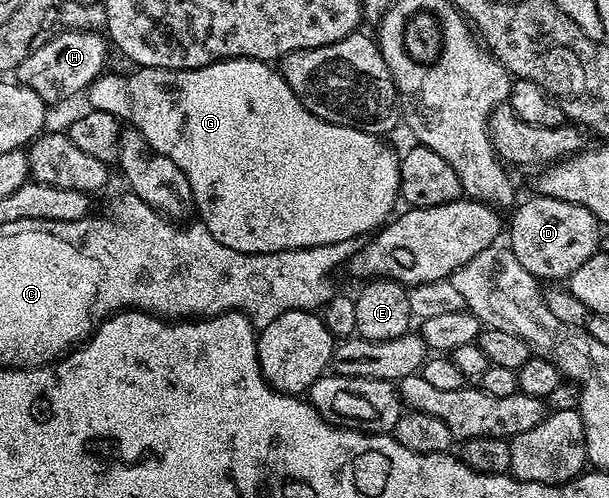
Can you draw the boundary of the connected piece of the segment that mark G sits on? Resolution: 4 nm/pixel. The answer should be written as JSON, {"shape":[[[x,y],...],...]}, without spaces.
{"shape":[[[231,57],[231,58],[230,58],[230,59],[226,59],[226,60],[225,60],[225,61],[215,61],[215,62],[214,62],[214,63],[210,63],[210,64],[209,64],[209,65],[207,65],[207,66],[206,66],[206,67],[198,67],[198,68],[197,68],[197,69],[146,69],[146,68],[143,68],[143,67],[136,67],[136,68],[133,68],[133,69],[132,69],[132,70],[131,70],[131,71],[132,71],[132,72],[133,72],[133,73],[111,73],[111,71],[108,71],[108,72],[105,72],[105,73],[104,73],[104,74],[103,74],[103,75],[101,75],[101,76],[99,76],[99,77],[97,77],[97,79],[96,79],[96,82],[94,82],[94,84],[93,84],[93,85],[89,85],[89,86],[88,86],[88,88],[87,88],[87,90],[86,90],[86,98],[87,98],[87,97],[88,97],[88,101],[89,101],[89,103],[90,103],[90,104],[88,104],[88,105],[89,105],[89,106],[91,106],[91,108],[92,108],[92,109],[97,109],[97,110],[98,110],[98,111],[104,111],[104,112],[109,112],[109,113],[110,113],[110,115],[112,115],[112,116],[114,116],[114,117],[117,117],[117,118],[119,118],[119,119],[120,119],[120,121],[121,121],[121,122],[124,122],[124,123],[127,123],[127,124],[128,124],[128,125],[129,125],[129,126],[131,126],[131,128],[133,128],[133,129],[137,129],[137,130],[138,130],[138,131],[142,131],[142,135],[143,135],[143,136],[144,136],[144,138],[145,138],[145,139],[146,139],[146,143],[150,143],[150,147],[154,147],[154,151],[155,151],[155,152],[156,152],[156,153],[161,153],[161,154],[162,154],[162,155],[166,155],[166,159],[171,159],[171,160],[172,160],[172,162],[173,162],[173,163],[178,163],[178,167],[182,167],[182,175],[186,175],[186,183],[190,183],[190,191],[191,191],[191,192],[192,192],[192,203],[193,203],[193,206],[194,206],[194,209],[195,209],[195,212],[196,212],[196,213],[197,213],[197,214],[198,214],[198,213],[199,213],[199,212],[200,212],[200,217],[198,217],[198,221],[199,221],[199,224],[202,224],[202,225],[204,225],[204,226],[205,226],[205,227],[206,227],[206,228],[208,228],[208,230],[209,230],[209,231],[210,231],[210,235],[214,235],[214,239],[218,239],[218,243],[222,243],[222,247],[230,247],[230,248],[231,248],[231,249],[233,249],[233,250],[234,250],[234,251],[242,251],[242,252],[243,252],[243,253],[277,253],[277,252],[278,252],[278,251],[290,251],[290,250],[291,250],[291,249],[309,249],[309,248],[310,248],[310,247],[322,247],[322,246],[323,246],[323,245],[325,245],[325,244],[326,244],[326,243],[342,243],[342,242],[343,242],[343,241],[356,241],[356,240],[357,240],[357,239],[360,239],[360,236],[362,236],[362,235],[363,235],[363,233],[368,233],[368,232],[369,232],[369,233],[368,233],[368,234],[371,234],[371,233],[372,233],[372,232],[373,232],[373,231],[376,231],[376,230],[379,230],[379,229],[380,229],[380,228],[381,228],[381,226],[383,226],[383,225],[384,225],[384,224],[385,224],[385,222],[387,222],[387,221],[388,221],[388,220],[389,220],[389,218],[391,218],[391,217],[392,217],[392,216],[393,216],[393,213],[394,213],[394,210],[392,210],[392,208],[394,208],[394,207],[395,207],[395,205],[396,205],[396,201],[397,201],[397,205],[398,205],[398,198],[399,198],[399,197],[400,197],[400,157],[399,157],[399,156],[398,156],[398,153],[395,153],[395,151],[394,151],[394,150],[392,150],[392,149],[391,149],[391,147],[390,147],[390,146],[388,146],[388,145],[387,145],[387,143],[386,143],[386,142],[384,142],[384,141],[387,141],[387,140],[385,140],[385,138],[384,138],[384,137],[383,137],[383,136],[380,136],[380,135],[377,135],[377,134],[374,134],[374,133],[367,133],[367,132],[366,132],[366,131],[362,131],[362,130],[361,130],[361,129],[355,129],[355,128],[354,128],[354,127],[346,127],[346,126],[345,126],[345,125],[335,125],[335,124],[334,124],[334,123],[330,123],[330,122],[329,122],[329,121],[323,121],[323,120],[322,120],[322,119],[318,119],[318,115],[314,115],[314,114],[313,114],[313,113],[312,113],[312,112],[310,112],[310,110],[308,110],[308,109],[307,109],[307,108],[306,108],[306,107],[305,107],[305,105],[303,105],[303,103],[301,103],[301,102],[300,102],[300,100],[299,100],[299,99],[298,99],[298,95],[294,95],[294,91],[290,91],[290,83],[286,83],[286,79],[285,79],[285,78],[284,78],[284,77],[283,77],[283,76],[282,76],[282,74],[281,74],[281,73],[280,73],[280,71],[279,71],[279,68],[276,68],[276,67],[273,67],[273,66],[272,66],[272,65],[271,65],[271,64],[269,64],[269,62],[266,62],[266,61],[259,61],[259,60],[258,60],[258,59],[250,59],[250,58],[249,58],[249,57]]]}

